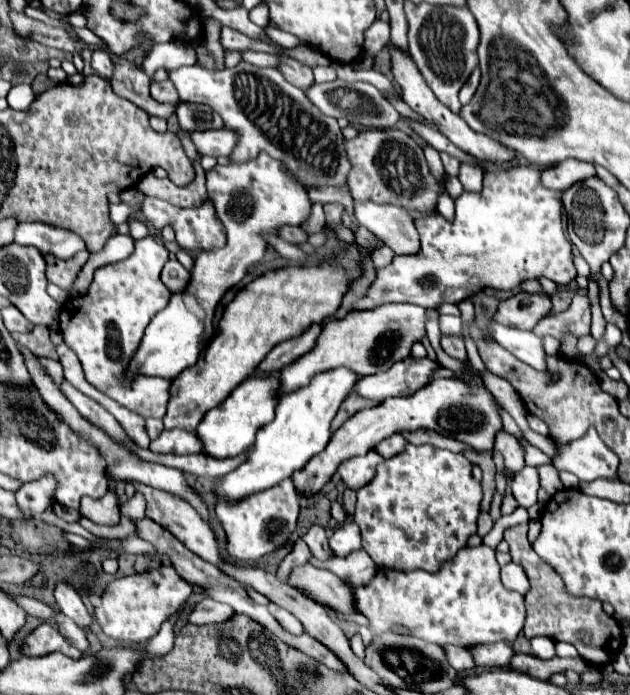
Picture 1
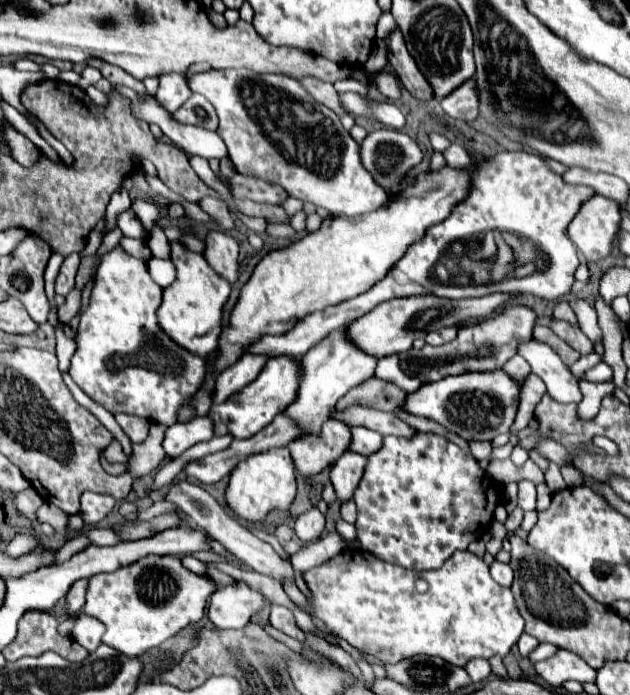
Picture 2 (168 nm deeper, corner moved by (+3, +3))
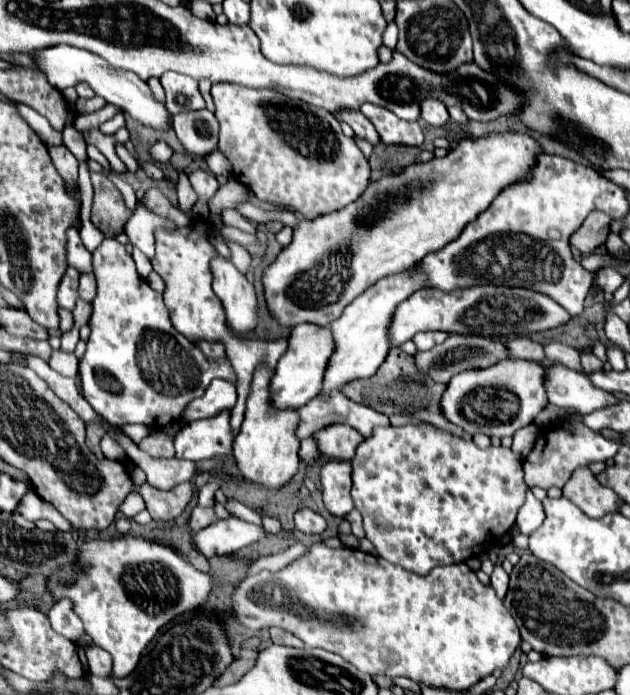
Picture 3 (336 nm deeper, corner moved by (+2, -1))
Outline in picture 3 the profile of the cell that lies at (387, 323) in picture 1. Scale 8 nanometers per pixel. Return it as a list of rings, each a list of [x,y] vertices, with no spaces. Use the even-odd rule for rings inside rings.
[[[476,286],[466,288],[458,292],[440,292],[440,290],[418,290],[412,294],[412,298],[406,298],[396,306],[396,312],[392,316],[392,322],[388,326],[388,338],[390,346],[402,346],[406,340],[412,340],[418,332],[430,332],[430,330],[442,330],[442,332],[456,332],[456,334],[482,334],[482,336],[508,336],[508,334],[528,334],[528,332],[540,332],[554,328],[558,324],[568,322],[570,314],[552,302],[548,296],[536,294],[532,290],[524,290],[524,294],[518,288],[502,288],[502,286]]]

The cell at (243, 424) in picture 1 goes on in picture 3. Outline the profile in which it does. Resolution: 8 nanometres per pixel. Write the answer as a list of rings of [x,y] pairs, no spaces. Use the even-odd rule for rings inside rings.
[[[300,324],[292,328],[290,336],[290,346],[286,354],[278,360],[276,372],[270,380],[270,400],[274,410],[294,410],[298,406],[304,406],[310,402],[322,388],[322,378],[324,378],[324,368],[334,350],[332,334],[324,326],[314,326],[314,324]]]

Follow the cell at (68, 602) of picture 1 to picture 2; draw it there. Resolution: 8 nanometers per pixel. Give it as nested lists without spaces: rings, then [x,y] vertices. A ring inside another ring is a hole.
[[[79,614],[73,626],[71,636],[87,650],[93,652],[99,644],[101,644],[101,636],[105,634],[105,626],[101,626],[101,622],[97,622],[95,618],[89,618],[85,614]]]

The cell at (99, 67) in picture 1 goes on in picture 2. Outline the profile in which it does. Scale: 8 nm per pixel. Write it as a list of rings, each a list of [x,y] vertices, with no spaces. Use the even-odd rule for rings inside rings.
[[[85,66],[85,68],[83,68],[83,72],[81,72],[81,78],[79,78],[77,86],[85,90],[85,88],[93,86],[97,80],[101,80],[101,72],[99,72],[99,70],[95,70],[95,68],[91,68],[91,66]]]

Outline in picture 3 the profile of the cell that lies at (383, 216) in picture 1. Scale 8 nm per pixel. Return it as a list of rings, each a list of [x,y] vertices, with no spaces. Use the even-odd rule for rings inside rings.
[[[230,82],[212,84],[212,98],[216,106],[216,118],[220,122],[220,142],[218,148],[232,164],[232,174],[238,182],[246,184],[248,190],[264,200],[274,204],[294,206],[302,218],[314,220],[322,214],[342,210],[362,196],[366,184],[370,184],[370,164],[352,138],[344,136],[340,122],[328,112],[316,106],[306,106],[286,98],[280,90],[274,88],[246,88],[234,86]]]

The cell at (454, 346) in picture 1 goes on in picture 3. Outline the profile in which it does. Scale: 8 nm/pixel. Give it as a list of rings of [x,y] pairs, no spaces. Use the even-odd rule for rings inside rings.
[[[420,332],[414,336],[414,342],[418,350],[432,350],[434,346],[442,344],[448,338],[446,332]]]

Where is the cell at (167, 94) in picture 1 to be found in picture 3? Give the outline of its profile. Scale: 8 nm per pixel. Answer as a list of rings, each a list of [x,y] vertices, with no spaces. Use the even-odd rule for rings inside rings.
[[[166,72],[160,78],[166,92],[166,108],[170,114],[178,114],[184,110],[200,110],[204,108],[204,98],[198,90],[198,82],[184,74]]]

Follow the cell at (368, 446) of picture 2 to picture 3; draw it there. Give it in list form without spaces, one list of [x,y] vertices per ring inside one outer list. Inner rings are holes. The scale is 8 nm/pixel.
[[[346,424],[328,426],[326,430],[316,432],[314,438],[318,438],[320,452],[326,454],[326,458],[334,460],[352,460],[354,450],[364,442],[364,436]]]

